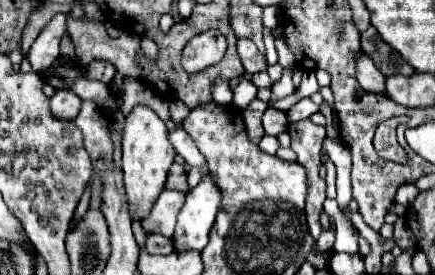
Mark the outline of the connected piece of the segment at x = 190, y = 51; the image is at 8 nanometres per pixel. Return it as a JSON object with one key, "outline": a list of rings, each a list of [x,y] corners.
{"outline":[[[217,29],[202,32],[202,36],[194,36],[194,40],[182,50],[182,68],[190,74],[202,72],[202,68],[222,60],[227,46],[226,38]]]}

